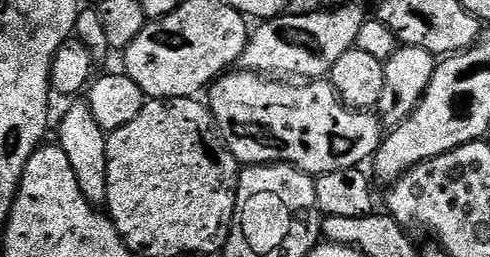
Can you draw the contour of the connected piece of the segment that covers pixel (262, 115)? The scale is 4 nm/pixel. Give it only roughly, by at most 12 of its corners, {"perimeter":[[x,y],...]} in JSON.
{"perimeter":[[228,71],[206,90],[241,166],[363,166],[380,121],[328,79]]}

